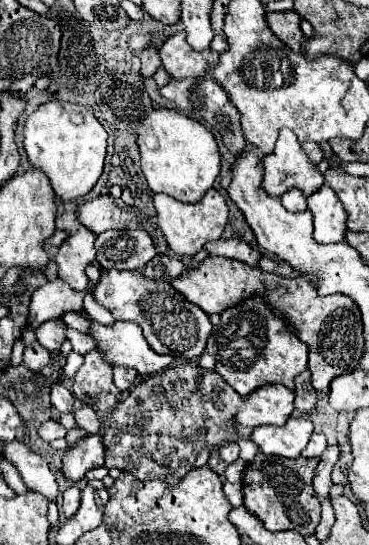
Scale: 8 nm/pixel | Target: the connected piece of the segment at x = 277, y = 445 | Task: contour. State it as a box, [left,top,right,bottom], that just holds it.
[250,417,312,459]

